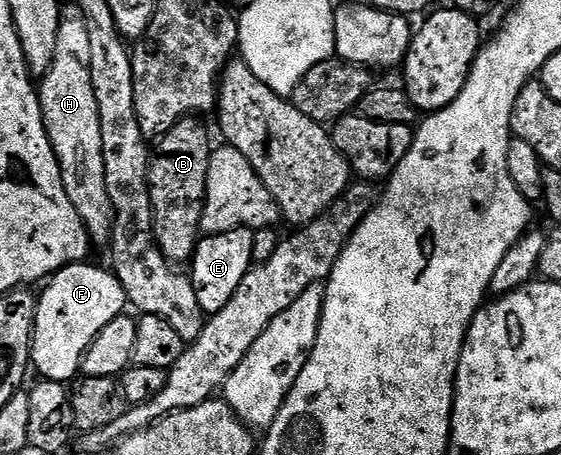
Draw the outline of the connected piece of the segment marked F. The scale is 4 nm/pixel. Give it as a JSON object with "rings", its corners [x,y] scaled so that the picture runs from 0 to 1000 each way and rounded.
{"rings":[[[160,574],[118,580],[89,607],[75,635],[75,648],[71,640],[66,651],[68,677],[61,681],[53,796],[77,835],[123,844],[144,818],[146,787],[171,732],[226,681],[228,659],[201,593],[166,587]]]}

